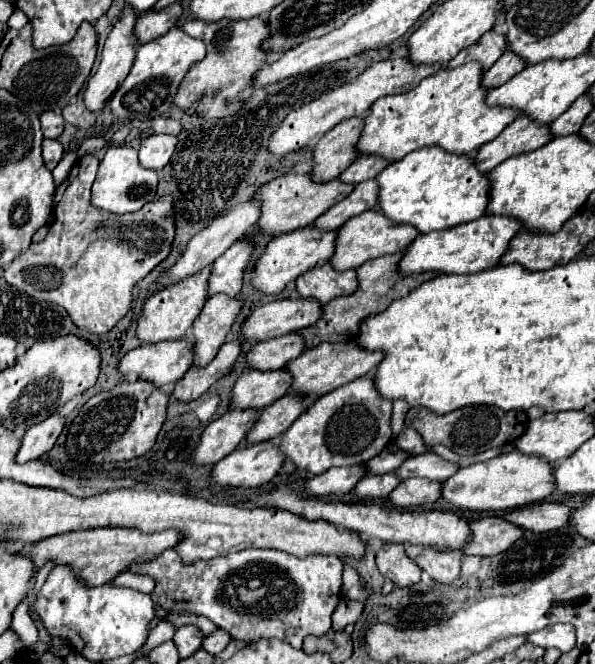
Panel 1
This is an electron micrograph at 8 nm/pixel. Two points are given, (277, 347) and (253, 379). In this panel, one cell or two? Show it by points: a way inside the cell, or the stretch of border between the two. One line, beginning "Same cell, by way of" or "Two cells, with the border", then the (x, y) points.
Two cells, with the border (248, 368), (253, 368), (261, 371), (281, 370), (282, 368), (285, 368)

